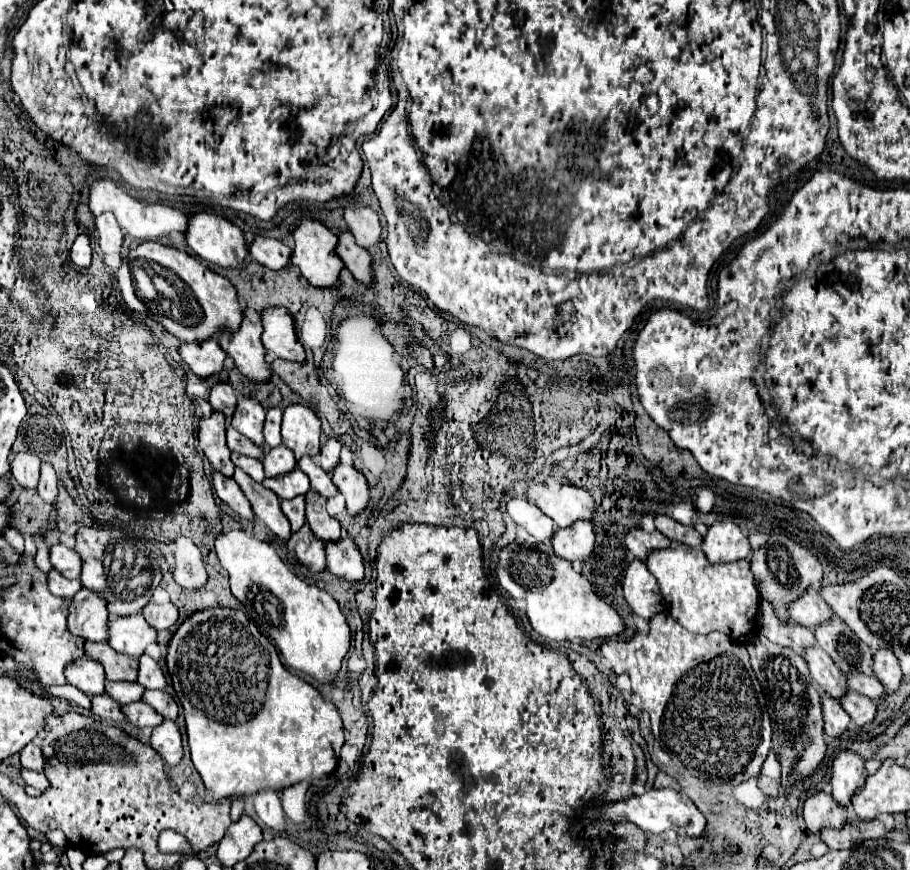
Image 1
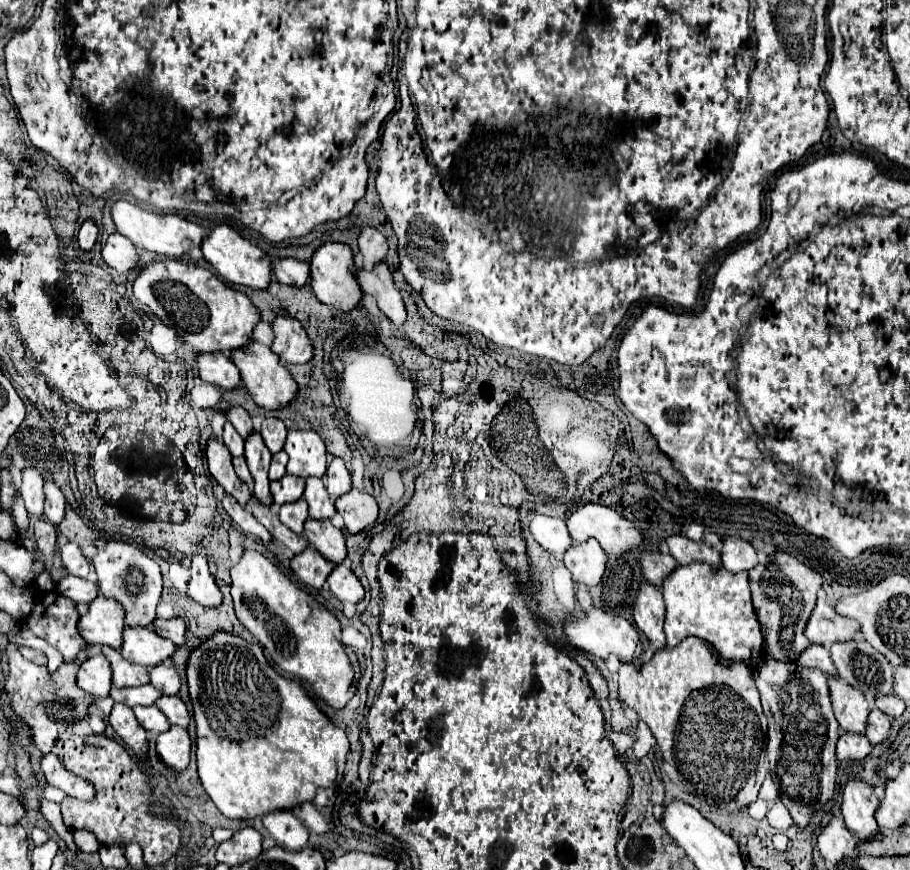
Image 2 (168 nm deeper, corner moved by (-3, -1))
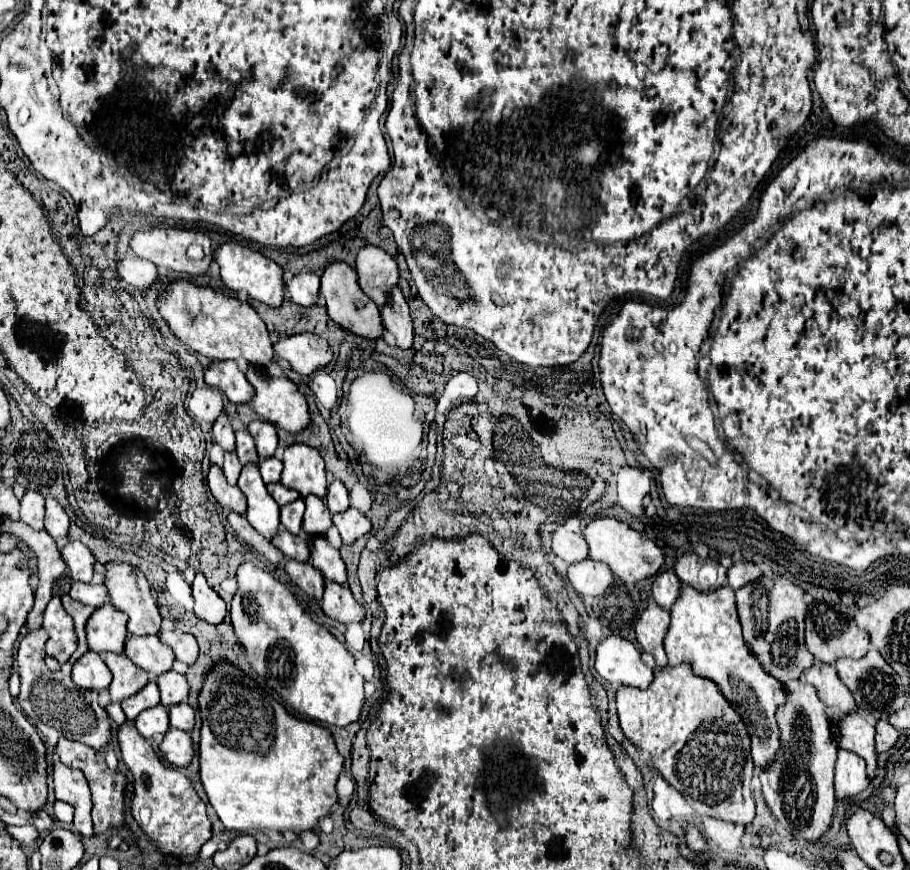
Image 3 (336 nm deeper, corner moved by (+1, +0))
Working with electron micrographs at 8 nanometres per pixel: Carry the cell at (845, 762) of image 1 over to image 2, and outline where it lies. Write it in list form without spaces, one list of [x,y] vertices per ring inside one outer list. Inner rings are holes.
[[[850,773],[842,791],[842,817],[846,821],[846,827],[854,831],[860,841],[876,837],[878,833],[874,819],[876,807],[878,797],[874,795],[874,789],[856,773]]]

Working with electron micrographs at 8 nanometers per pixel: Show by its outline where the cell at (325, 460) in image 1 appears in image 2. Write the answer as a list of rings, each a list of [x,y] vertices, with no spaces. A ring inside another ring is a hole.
[[[330,457],[330,465],[328,465],[328,471],[324,475],[324,481],[326,481],[326,489],[328,489],[332,499],[344,495],[352,487],[350,473],[348,473],[342,457]]]

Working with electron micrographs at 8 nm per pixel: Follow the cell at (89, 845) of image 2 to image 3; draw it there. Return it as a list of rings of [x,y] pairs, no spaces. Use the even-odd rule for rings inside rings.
[[[62,762],[54,764],[54,792],[56,798],[62,802],[68,802],[74,806],[74,828],[80,832],[80,836],[92,836],[92,800],[90,800],[90,788],[80,770],[68,768]]]

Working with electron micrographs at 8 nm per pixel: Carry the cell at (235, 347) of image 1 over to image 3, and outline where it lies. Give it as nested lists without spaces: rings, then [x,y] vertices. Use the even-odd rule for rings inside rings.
[[[248,366],[246,378],[256,390],[256,396],[252,398],[252,406],[254,406],[256,414],[262,420],[268,420],[270,424],[274,424],[276,428],[286,430],[288,434],[300,434],[300,432],[304,432],[304,428],[308,428],[310,414],[308,414],[306,398],[298,392],[298,388],[292,380],[288,380],[288,378],[270,378],[266,372],[262,372],[254,366]]]

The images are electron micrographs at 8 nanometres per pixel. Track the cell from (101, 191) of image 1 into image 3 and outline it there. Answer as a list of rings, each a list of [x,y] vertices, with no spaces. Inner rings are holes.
[[[180,228],[140,230],[140,232],[134,234],[134,238],[130,242],[130,248],[142,260],[150,260],[158,268],[174,270],[174,272],[184,274],[188,278],[198,278],[198,276],[206,274],[210,264],[214,262],[212,240],[204,232],[196,232],[196,230],[180,230]]]

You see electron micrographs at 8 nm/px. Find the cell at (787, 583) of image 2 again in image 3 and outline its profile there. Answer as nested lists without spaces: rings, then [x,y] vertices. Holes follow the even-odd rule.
[[[762,576],[760,580],[754,580],[736,592],[736,606],[748,650],[778,682],[786,684],[788,680],[796,680],[814,664],[812,654],[804,646],[806,602],[800,586],[794,586],[784,578],[770,580]]]

